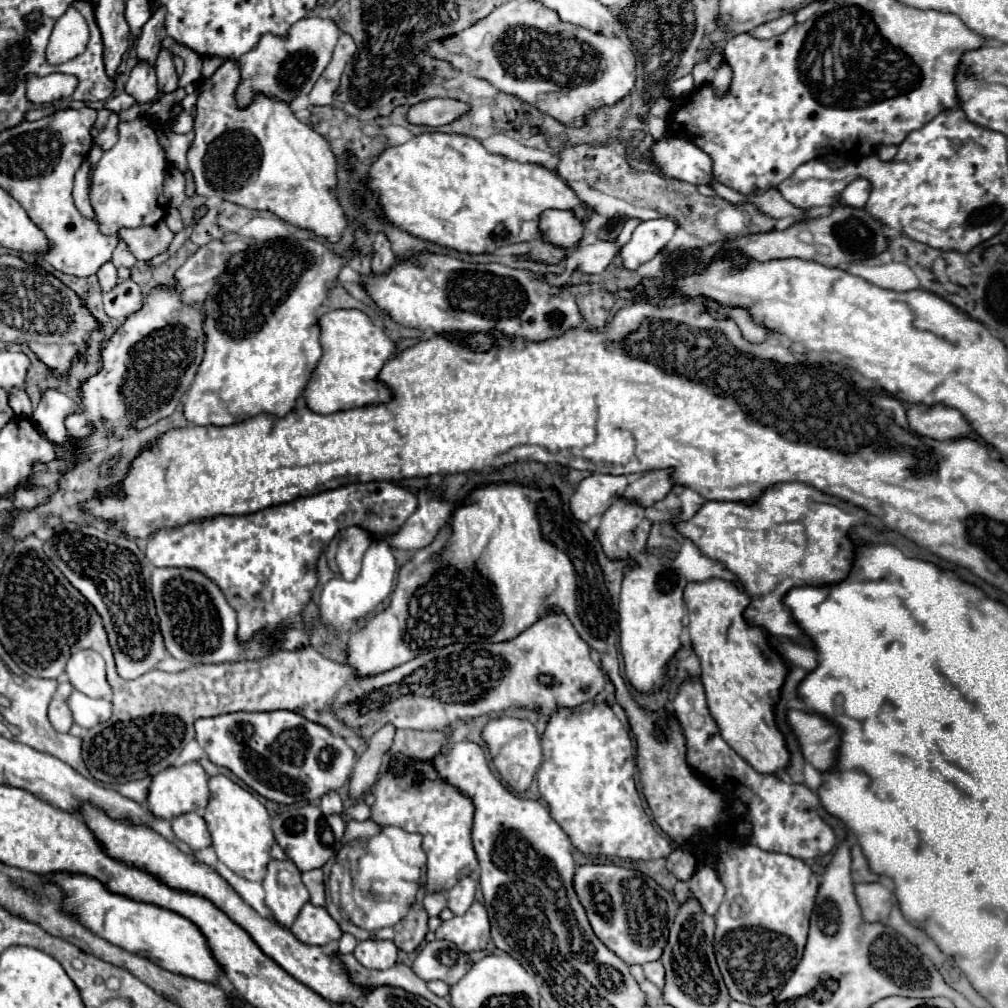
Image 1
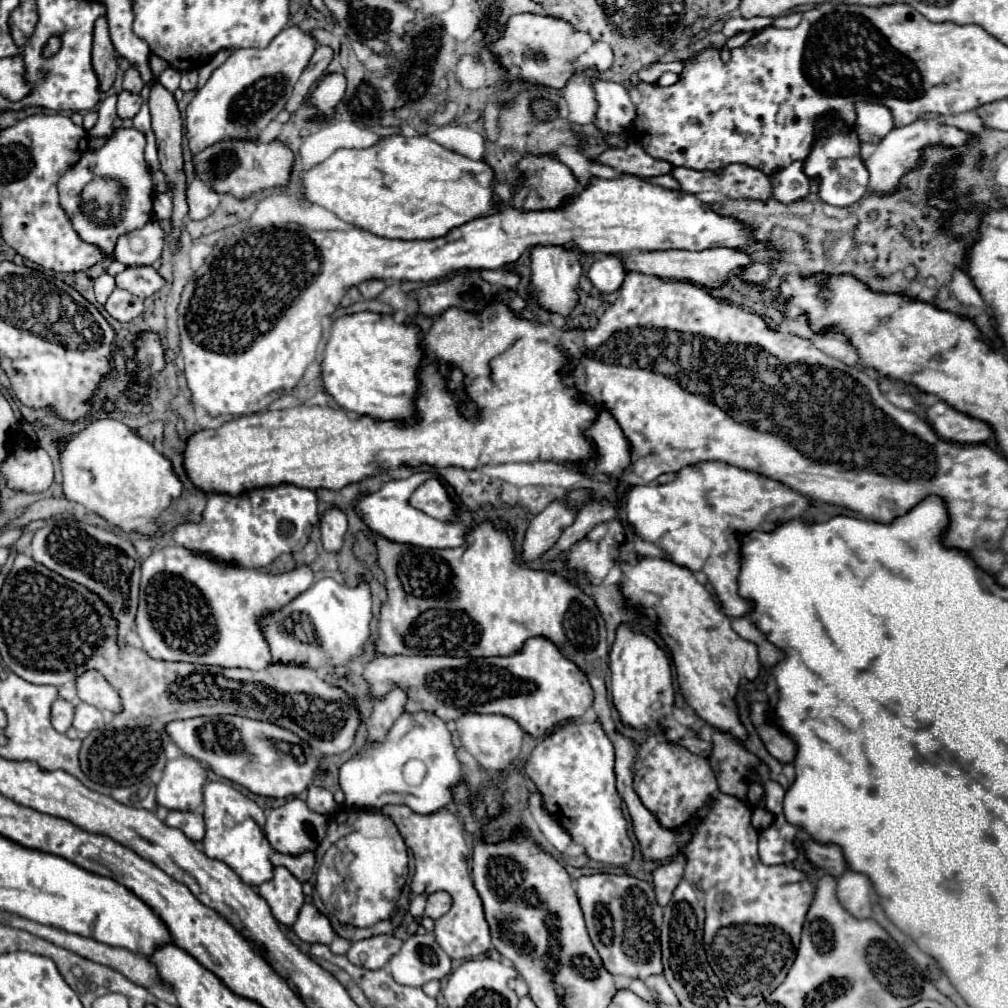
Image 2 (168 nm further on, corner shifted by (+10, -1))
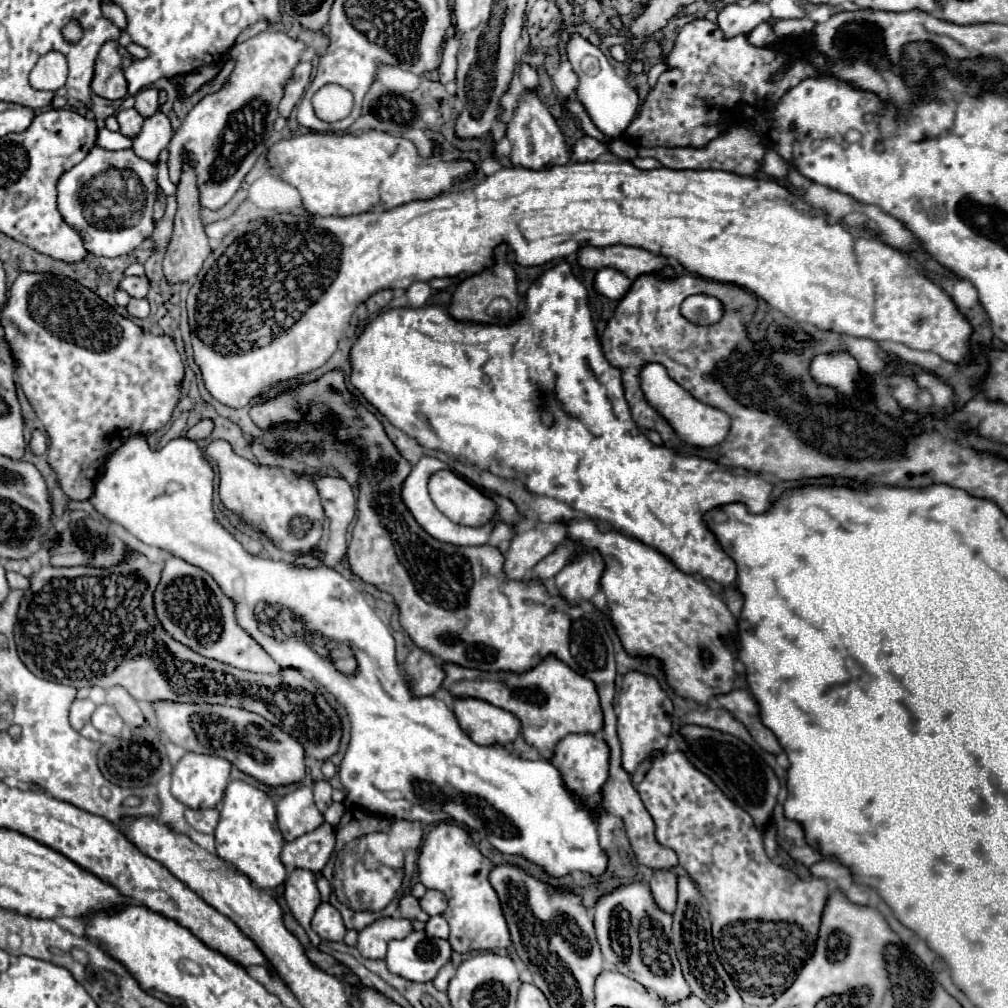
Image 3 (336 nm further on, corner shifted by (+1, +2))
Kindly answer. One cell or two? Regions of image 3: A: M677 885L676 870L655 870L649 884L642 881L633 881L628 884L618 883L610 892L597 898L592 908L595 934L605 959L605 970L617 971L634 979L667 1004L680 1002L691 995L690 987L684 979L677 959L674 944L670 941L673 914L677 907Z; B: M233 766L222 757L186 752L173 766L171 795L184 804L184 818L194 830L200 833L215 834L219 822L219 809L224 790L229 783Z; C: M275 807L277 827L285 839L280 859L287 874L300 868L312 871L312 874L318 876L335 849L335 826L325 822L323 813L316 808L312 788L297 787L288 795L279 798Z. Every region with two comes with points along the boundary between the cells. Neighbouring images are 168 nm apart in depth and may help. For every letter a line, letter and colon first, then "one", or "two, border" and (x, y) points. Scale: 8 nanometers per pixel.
A: two, border (649, 884), (649, 889), (655, 902), (665, 912), (672, 914)
B: two, border (185, 808), (187, 806), (192, 808), (217, 808)
C: two, border (324, 821), (310, 832), (285, 842)

